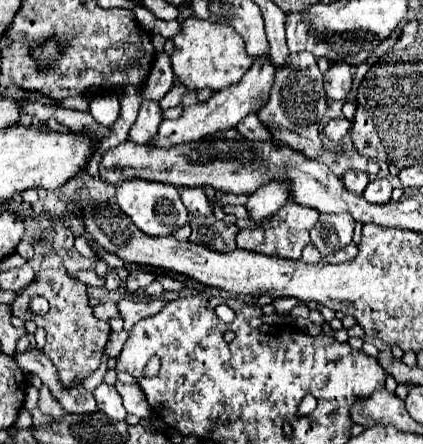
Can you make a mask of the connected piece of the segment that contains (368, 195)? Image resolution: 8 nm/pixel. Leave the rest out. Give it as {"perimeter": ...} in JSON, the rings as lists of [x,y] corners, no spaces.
{"perimeter":[[[372,180],[364,190],[364,198],[370,204],[386,204],[392,196],[392,184],[388,180]]]}

